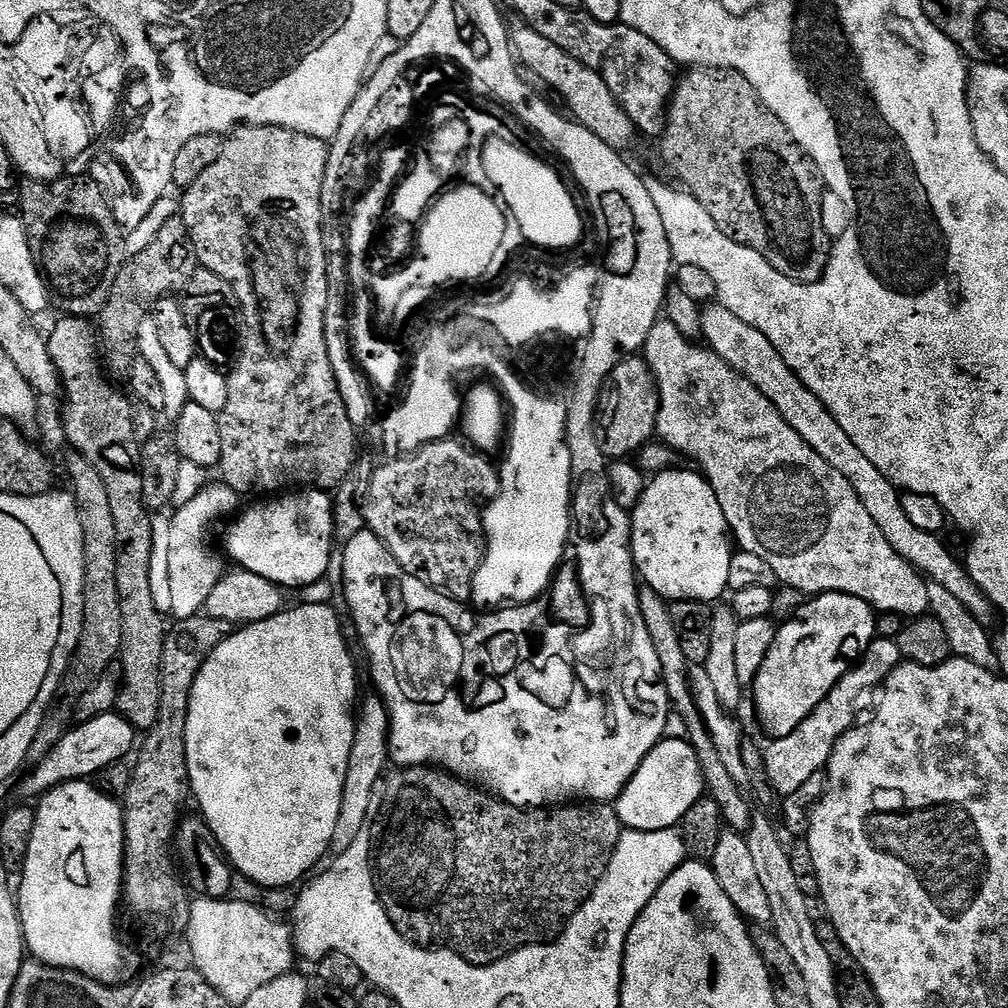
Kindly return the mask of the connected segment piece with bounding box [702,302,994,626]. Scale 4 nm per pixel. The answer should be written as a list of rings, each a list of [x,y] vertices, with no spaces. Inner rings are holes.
[[[712,302],[704,308],[702,314],[702,340],[735,372],[754,382],[754,386],[758,386],[758,390],[762,390],[762,394],[774,402],[774,410],[778,410],[778,414],[782,414],[782,418],[786,418],[786,422],[798,430],[802,442],[808,443],[810,450],[822,454],[822,458],[826,458],[826,462],[830,462],[830,466],[834,466],[834,470],[838,470],[838,474],[850,482],[854,494],[858,494],[862,506],[866,506],[866,514],[870,514],[870,518],[874,518],[874,526],[882,530],[882,538],[894,546],[896,553],[907,564],[912,565],[931,583],[943,586],[948,593],[954,594],[954,598],[958,598],[958,602],[962,602],[962,606],[966,606],[966,610],[970,610],[970,614],[974,614],[980,624],[991,625],[992,616],[994,620],[992,604],[986,594],[982,594],[980,587],[969,578],[967,567],[950,554],[947,543],[937,533],[918,530],[918,526],[913,526],[910,518],[906,518],[906,510],[902,510],[900,501],[900,489],[880,473],[878,466],[874,466],[874,462],[870,462],[870,458],[866,458],[866,454],[862,454],[854,442],[850,442],[846,430],[834,422],[830,410],[826,410],[818,397],[801,382],[798,374],[786,366],[782,354],[774,350],[774,342],[770,342],[762,330],[754,330],[754,326],[730,314],[726,306]]]

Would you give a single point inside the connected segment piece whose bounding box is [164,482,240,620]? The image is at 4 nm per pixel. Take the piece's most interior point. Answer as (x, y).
(194, 570)

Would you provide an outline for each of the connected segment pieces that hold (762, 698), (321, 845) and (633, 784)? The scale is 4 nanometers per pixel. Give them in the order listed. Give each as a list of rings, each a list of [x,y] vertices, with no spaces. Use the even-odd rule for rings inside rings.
[[[841,592],[816,594],[776,629],[774,646],[758,670],[751,695],[756,695],[756,716],[772,740],[794,734],[809,714],[877,639],[877,613],[862,598]]]
[[[300,604],[297,608],[288,606],[262,622],[237,627],[232,635],[226,637],[214,650],[214,654],[210,654],[210,658],[196,675],[190,698],[190,710],[186,718],[186,762],[190,792],[194,800],[200,803],[199,815],[208,825],[223,855],[236,871],[254,883],[264,888],[299,885],[313,871],[311,868],[324,855],[329,855],[334,838],[334,825],[338,823],[338,810],[342,810],[350,746],[354,746],[357,718],[354,709],[357,704],[356,668],[352,665],[352,656],[348,653],[348,644],[344,641],[343,630],[340,629],[340,620],[336,617],[335,610],[328,604]]]
[[[665,738],[652,747],[650,754],[646,754],[624,791],[616,797],[614,807],[625,829],[657,832],[677,827],[683,821],[686,810],[701,800],[705,792],[702,766],[692,745],[684,738]]]

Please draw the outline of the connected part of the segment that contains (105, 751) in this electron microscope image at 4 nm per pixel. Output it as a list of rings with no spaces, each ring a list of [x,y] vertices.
[[[115,711],[77,723],[68,729],[62,742],[58,742],[58,746],[54,746],[54,750],[50,750],[50,754],[46,754],[46,758],[31,769],[32,773],[21,782],[20,788],[26,795],[39,798],[60,784],[95,777],[98,770],[125,759],[124,755],[132,748],[132,735],[132,725]]]

